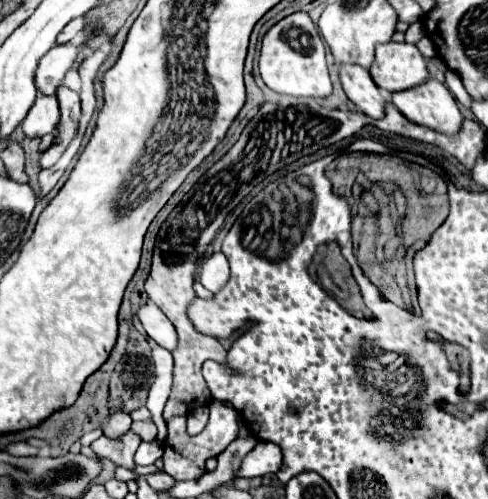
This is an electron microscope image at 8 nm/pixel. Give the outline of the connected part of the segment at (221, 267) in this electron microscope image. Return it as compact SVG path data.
M213 253L209 259L203 259L199 263L197 279L205 289L209 289L211 293L217 293L229 281L227 257L223 253Z

